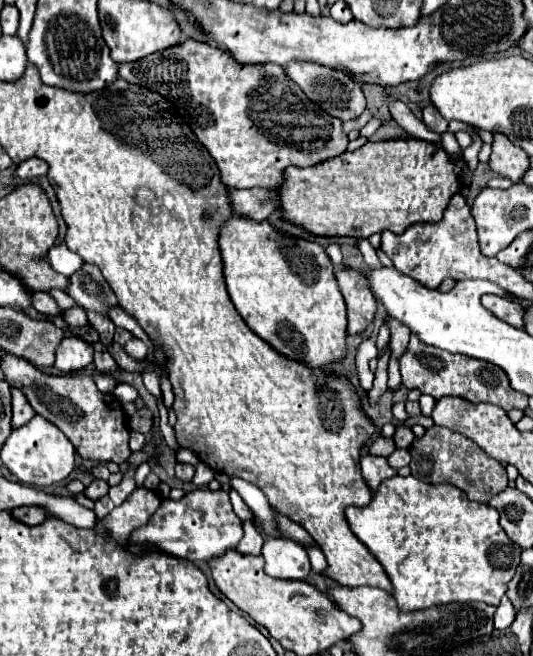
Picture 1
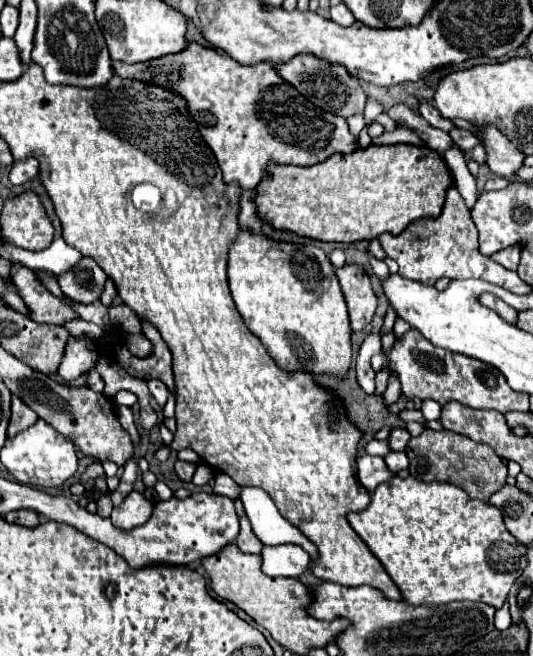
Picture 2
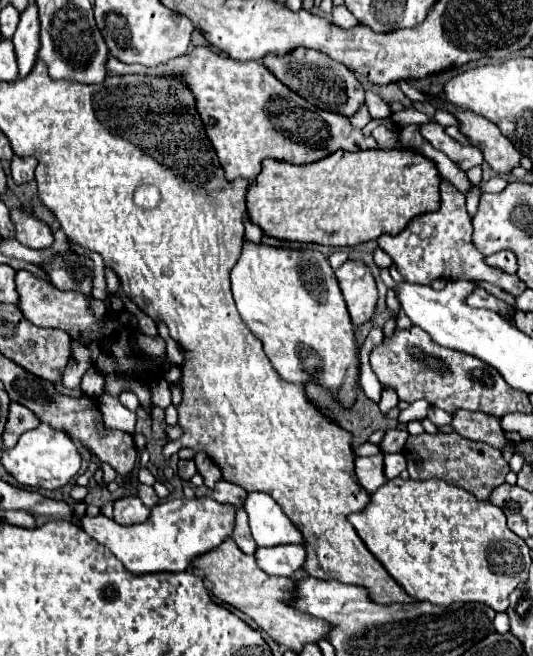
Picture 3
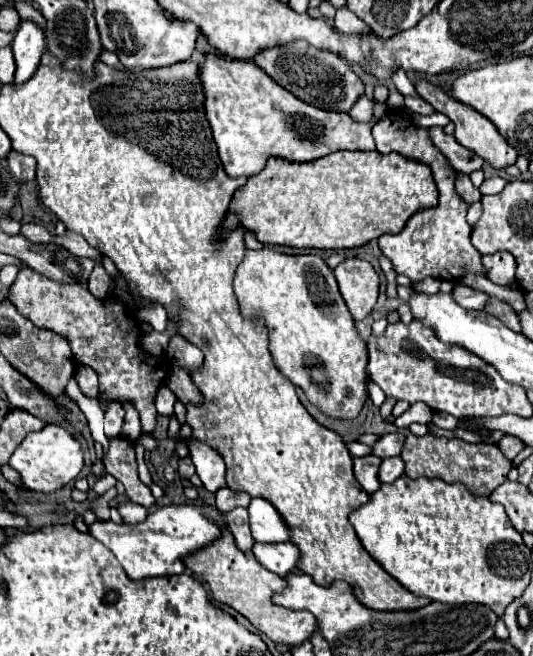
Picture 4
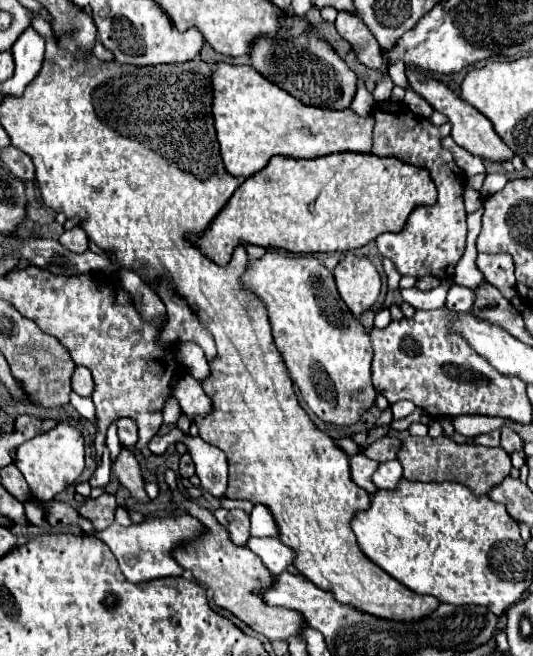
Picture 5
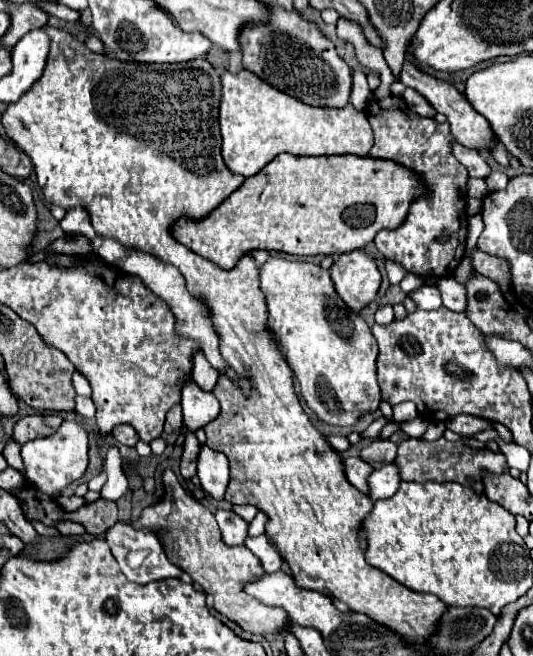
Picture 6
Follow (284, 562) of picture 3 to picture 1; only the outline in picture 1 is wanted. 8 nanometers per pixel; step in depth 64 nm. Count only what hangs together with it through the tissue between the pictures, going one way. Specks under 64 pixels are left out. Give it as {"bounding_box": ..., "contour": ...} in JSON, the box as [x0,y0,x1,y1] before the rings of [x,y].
{"bounding_box":[264,540,310,580],"contour":[[[264,540],[264,572],[272,578],[304,580],[310,574],[310,560],[304,546],[294,540]]]}

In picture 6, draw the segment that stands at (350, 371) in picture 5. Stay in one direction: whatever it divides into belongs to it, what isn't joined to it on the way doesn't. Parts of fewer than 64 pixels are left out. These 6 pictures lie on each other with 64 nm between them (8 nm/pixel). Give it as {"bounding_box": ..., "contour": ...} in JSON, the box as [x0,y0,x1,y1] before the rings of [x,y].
{"bounding_box":[260,258,382,426],"contour":[[[268,258],[260,268],[268,320],[294,370],[306,404],[330,426],[354,426],[362,414],[374,414],[382,396],[376,378],[378,342],[360,314],[350,310],[334,290],[330,272],[310,262]]]}

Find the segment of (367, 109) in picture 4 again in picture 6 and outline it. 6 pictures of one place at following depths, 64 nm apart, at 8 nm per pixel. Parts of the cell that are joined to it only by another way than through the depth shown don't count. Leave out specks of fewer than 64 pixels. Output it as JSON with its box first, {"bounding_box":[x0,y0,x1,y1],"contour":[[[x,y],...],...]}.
{"bounding_box":[350,70,372,110],"contour":[[[354,70],[352,72],[354,76],[354,84],[352,84],[352,94],[350,94],[350,104],[356,108],[356,110],[364,110],[364,104],[370,100],[372,92],[368,88],[368,82],[366,82],[366,74],[362,70]]]}

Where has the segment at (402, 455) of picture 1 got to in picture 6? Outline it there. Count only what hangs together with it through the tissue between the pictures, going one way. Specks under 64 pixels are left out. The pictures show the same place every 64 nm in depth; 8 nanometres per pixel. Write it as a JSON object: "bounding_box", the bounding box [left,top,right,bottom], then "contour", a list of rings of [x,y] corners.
{"bounding_box":[368,464,400,502],"contour":[[[388,464],[380,470],[374,470],[368,478],[368,496],[372,502],[376,500],[384,500],[384,498],[390,498],[398,486],[400,486],[400,474],[396,472],[396,466],[394,464]]]}

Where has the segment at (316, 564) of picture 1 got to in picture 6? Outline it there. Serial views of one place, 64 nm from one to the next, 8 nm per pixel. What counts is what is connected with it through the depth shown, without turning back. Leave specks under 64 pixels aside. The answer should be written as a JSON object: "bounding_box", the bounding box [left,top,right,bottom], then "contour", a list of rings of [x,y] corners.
{"bounding_box":[248,512,266,536],"contour":[[[258,512],[256,518],[252,520],[252,524],[248,526],[248,536],[264,534],[264,526],[266,526],[266,516],[262,516],[262,512]]]}

